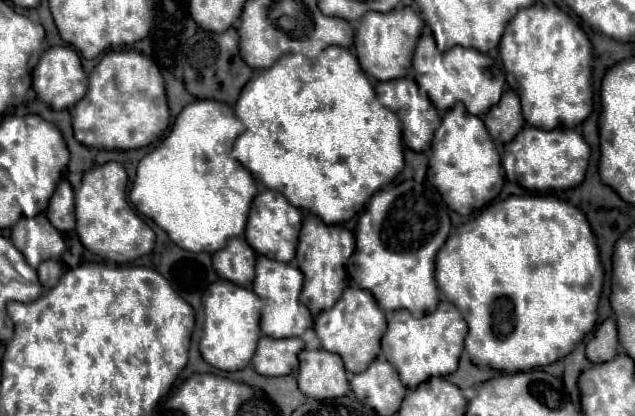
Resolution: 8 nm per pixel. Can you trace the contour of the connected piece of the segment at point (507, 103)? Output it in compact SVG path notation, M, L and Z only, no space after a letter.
M506 91L504 97L500 99L500 103L494 105L486 113L484 125L496 143L500 143L500 141L506 143L506 141L514 139L514 135L524 127L520 99L516 97L514 91Z

